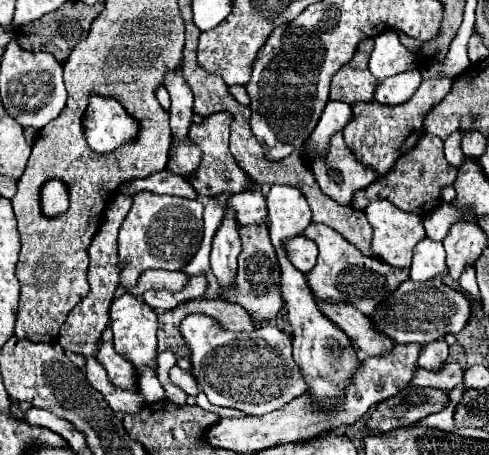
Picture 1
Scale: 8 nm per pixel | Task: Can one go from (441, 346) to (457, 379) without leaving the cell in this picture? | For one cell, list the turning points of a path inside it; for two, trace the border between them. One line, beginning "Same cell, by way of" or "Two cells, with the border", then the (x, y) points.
Two cells, with the border (418, 366), (421, 366), (423, 369), (427, 369), (428, 372), (440, 372), (442, 368), (445, 368), (446, 362), (450, 360)

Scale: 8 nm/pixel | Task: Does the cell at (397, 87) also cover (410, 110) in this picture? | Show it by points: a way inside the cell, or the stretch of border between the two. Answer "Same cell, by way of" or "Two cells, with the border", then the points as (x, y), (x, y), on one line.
Two cells, with the border (374, 100), (377, 103), (390, 106), (401, 105), (401, 103), (405, 103), (415, 94), (422, 80)

